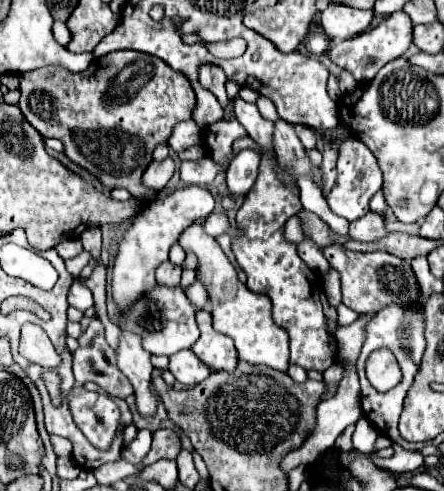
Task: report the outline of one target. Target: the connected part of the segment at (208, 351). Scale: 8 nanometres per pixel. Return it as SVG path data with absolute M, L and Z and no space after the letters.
M196 311L196 321L200 327L200 337L192 345L196 357L210 367L210 371L228 371L232 373L238 365L238 353L226 335L220 335L212 327L212 315L208 311Z

